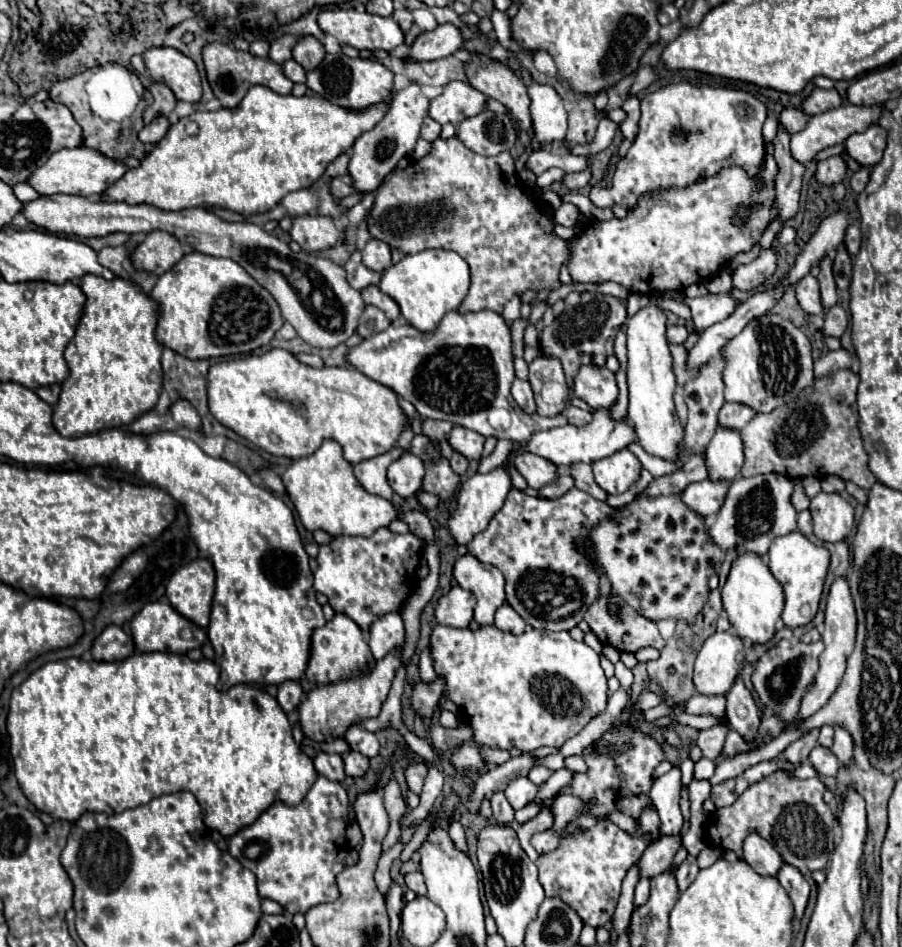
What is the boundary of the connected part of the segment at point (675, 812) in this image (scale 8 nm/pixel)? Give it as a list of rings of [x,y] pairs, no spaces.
[[[673,768],[655,780],[649,796],[659,812],[657,838],[677,836],[683,826],[683,816],[679,810],[679,790],[681,790],[681,770]]]

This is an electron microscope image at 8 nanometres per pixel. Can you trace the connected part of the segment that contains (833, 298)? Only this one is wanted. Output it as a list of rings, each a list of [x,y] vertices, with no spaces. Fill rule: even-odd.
[[[825,256],[819,262],[819,268],[821,268],[821,274],[817,276],[817,280],[819,280],[819,286],[821,286],[821,300],[823,300],[825,308],[831,308],[839,300],[837,286],[835,286],[835,280],[833,280],[833,260],[829,256]]]

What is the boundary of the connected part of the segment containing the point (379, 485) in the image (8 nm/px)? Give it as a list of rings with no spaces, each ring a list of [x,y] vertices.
[[[391,448],[389,452],[385,452],[381,456],[375,456],[375,458],[353,464],[355,476],[361,482],[361,486],[371,494],[377,494],[377,496],[383,496],[383,498],[391,500],[393,498],[393,488],[389,486],[389,480],[387,480],[387,468],[391,466],[391,462],[395,462],[403,453],[399,448]]]

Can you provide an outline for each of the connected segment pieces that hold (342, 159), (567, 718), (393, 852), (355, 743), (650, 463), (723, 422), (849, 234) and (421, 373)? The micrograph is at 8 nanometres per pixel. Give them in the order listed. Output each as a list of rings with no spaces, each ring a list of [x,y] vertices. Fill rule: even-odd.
[[[343,152],[341,156],[337,156],[329,166],[327,166],[327,170],[325,170],[325,174],[329,176],[329,178],[335,178],[335,176],[341,176],[341,174],[347,174],[347,166],[349,166],[349,154],[347,152]]]
[[[439,624],[431,634],[431,648],[435,670],[445,676],[447,682],[447,698],[453,700],[459,710],[463,708],[463,714],[475,732],[473,740],[457,748],[453,756],[453,766],[461,774],[479,770],[485,764],[479,754],[481,744],[503,750],[535,750],[539,746],[561,748],[561,744],[579,734],[583,726],[607,706],[607,676],[599,666],[599,654],[585,642],[573,640],[569,632],[547,632],[529,626],[523,634],[515,636],[501,632],[497,626],[485,626],[473,632],[469,628]]]
[[[399,840],[399,842],[397,842],[395,846],[391,846],[391,848],[381,856],[381,860],[379,860],[379,866],[377,866],[377,872],[375,872],[375,882],[377,882],[377,886],[379,886],[379,890],[381,890],[383,894],[387,894],[389,884],[391,884],[391,876],[389,876],[391,862],[393,862],[395,858],[399,858],[399,854],[401,854],[403,848],[405,848],[405,844],[403,844],[403,840]]]
[[[351,726],[351,728],[345,732],[345,740],[347,740],[347,744],[351,746],[351,750],[361,752],[361,754],[365,754],[367,758],[373,758],[373,756],[379,754],[377,736],[375,736],[373,732],[367,732],[367,730],[361,728],[361,726]]]
[[[633,442],[633,444],[629,444],[627,446],[633,454],[637,454],[639,456],[639,460],[641,460],[641,464],[657,478],[657,476],[665,476],[665,474],[669,474],[669,472],[673,472],[673,470],[677,470],[677,468],[681,468],[681,464],[677,462],[665,462],[665,460],[661,460],[661,458],[655,458],[655,456],[649,456],[649,454],[645,454],[643,450],[641,450],[641,446],[637,444],[637,442]]]
[[[725,404],[719,412],[719,426],[725,426],[729,430],[741,430],[751,418],[755,416],[755,410],[743,404]]]
[[[857,224],[847,226],[845,230],[845,248],[851,256],[855,256],[859,252],[859,244],[861,244],[861,230]]]
[[[479,310],[479,312],[447,312],[435,332],[419,332],[411,324],[391,324],[387,330],[365,338],[361,344],[351,348],[345,360],[371,380],[389,386],[395,394],[401,394],[409,400],[423,418],[447,420],[457,426],[465,426],[475,430],[483,436],[507,438],[513,442],[527,442],[531,434],[565,426],[565,414],[557,414],[553,418],[543,418],[539,414],[525,414],[511,396],[511,384],[515,380],[513,372],[513,354],[511,354],[511,330],[509,322],[493,312],[493,310]]]

